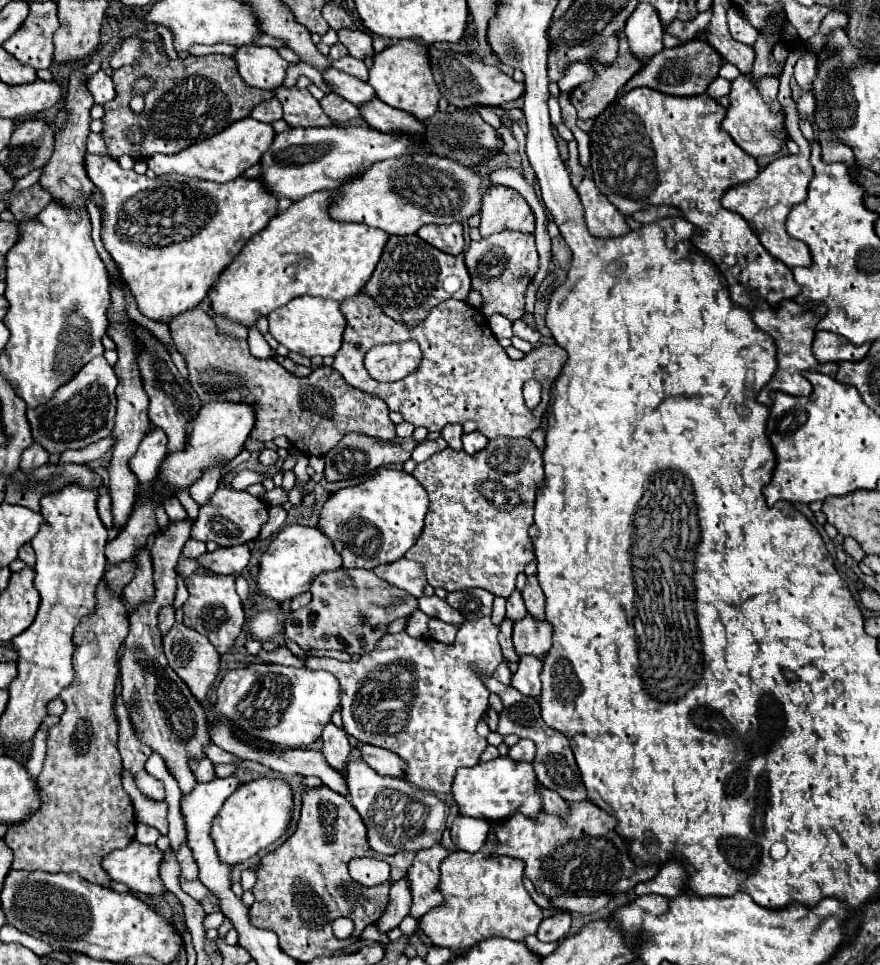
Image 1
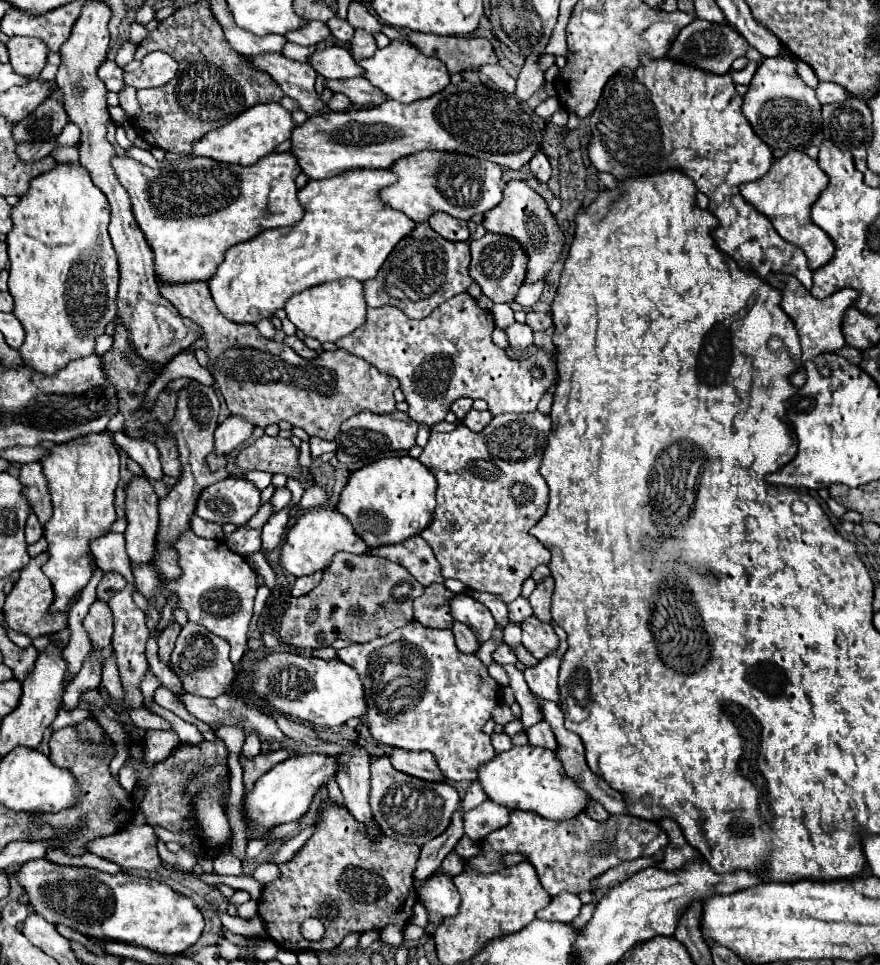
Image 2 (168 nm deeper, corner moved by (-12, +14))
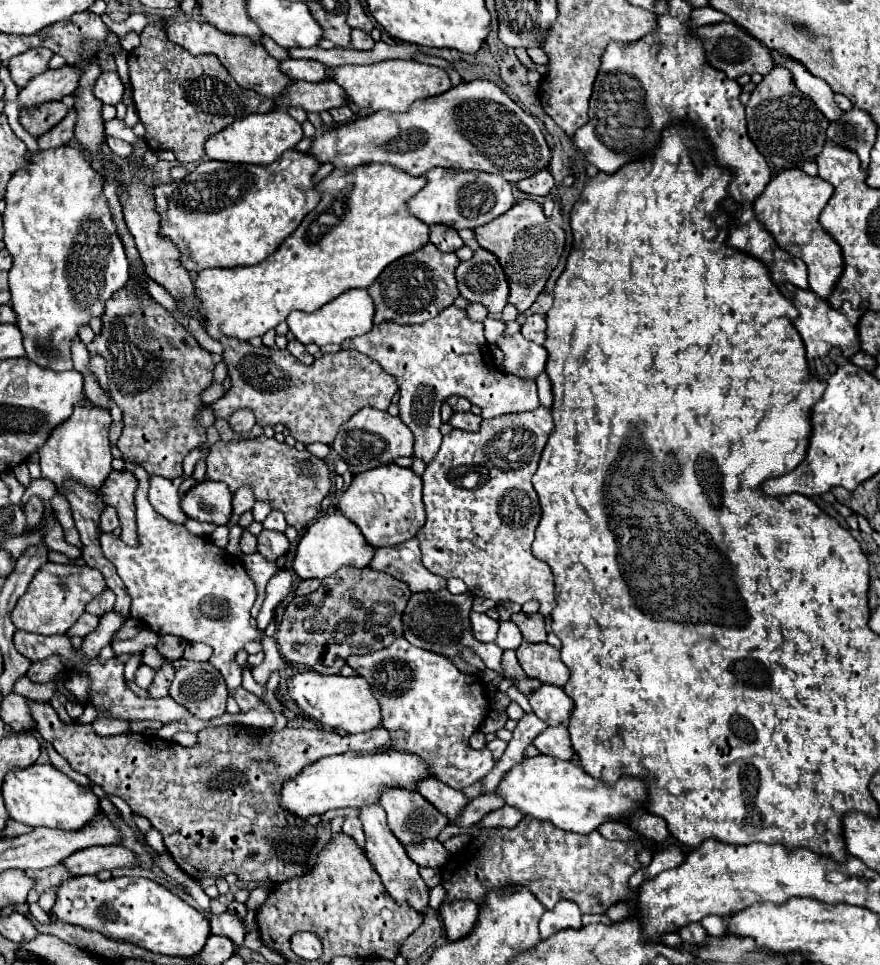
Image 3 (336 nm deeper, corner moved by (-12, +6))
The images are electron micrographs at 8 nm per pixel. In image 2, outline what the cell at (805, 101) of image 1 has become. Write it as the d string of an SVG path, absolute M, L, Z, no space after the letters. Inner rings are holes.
M819 82L817 86L817 98L821 104L831 104L831 102L843 102L847 100L847 90L835 82Z

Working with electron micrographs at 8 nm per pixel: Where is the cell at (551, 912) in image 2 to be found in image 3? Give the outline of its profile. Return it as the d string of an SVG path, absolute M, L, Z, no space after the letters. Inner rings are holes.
M559 900L553 910L547 910L539 922L541 938L551 936L551 932L563 928L581 928L581 912L579 906L571 900Z

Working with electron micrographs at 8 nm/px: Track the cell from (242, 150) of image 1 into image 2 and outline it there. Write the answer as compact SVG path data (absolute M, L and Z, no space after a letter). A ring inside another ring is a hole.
M277 102L271 104L257 104L255 108L249 108L247 112L239 114L235 120L225 124L223 128L215 128L207 132L197 144L193 144L193 154L195 156L209 156L219 162L233 162L241 166L251 166L263 156L271 154L275 146L285 142L295 128L295 122L291 126L291 114Z

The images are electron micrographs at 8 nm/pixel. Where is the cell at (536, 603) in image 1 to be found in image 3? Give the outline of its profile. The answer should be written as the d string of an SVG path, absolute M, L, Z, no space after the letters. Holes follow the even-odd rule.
M515 614L513 620L515 620L515 624L519 624L525 640L529 640L529 642L545 642L547 640L543 614Z

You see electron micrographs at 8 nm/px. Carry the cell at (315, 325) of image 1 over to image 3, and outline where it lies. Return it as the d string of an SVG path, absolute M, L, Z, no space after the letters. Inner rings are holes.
M347 290L315 312L293 310L287 318L287 324L301 344L311 344L311 342L317 346L341 344L343 340L363 336L373 328L373 300L367 294L367 290Z

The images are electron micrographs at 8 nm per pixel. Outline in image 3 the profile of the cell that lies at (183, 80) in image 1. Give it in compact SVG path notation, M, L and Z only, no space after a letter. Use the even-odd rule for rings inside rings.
M163 20L147 24L143 28L141 46L129 52L127 64L129 64L131 86L133 86L133 102L135 102L135 108L137 108L137 114L141 118L143 126L147 128L147 134L145 134L147 146L153 152L173 150L179 162L201 162L205 158L203 144L211 134L227 128L235 120L245 118L253 112L267 114L267 112L275 110L275 102L271 98L259 96L253 90L243 90L231 78L231 74L223 68L223 64L219 64L219 58L215 58L211 54L191 56L185 48L181 48L179 44L173 44L167 38L167 32L163 28Z

